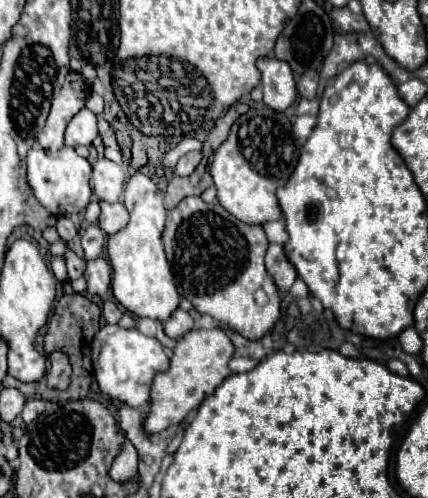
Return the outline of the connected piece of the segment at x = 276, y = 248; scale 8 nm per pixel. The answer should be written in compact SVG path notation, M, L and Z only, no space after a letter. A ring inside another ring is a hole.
M269 244L269 250L265 254L265 266L273 276L279 292L289 292L289 288L297 278L297 270L285 256L285 250L281 244Z

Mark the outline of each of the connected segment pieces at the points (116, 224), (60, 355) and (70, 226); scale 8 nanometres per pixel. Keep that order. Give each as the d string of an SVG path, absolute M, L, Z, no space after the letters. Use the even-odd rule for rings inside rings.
M101 202L101 216L99 216L99 228L107 234L115 234L117 230L125 228L129 222L129 212L123 202Z
M53 350L51 356L51 370L45 376L47 378L47 386L55 388L55 390L65 390L71 382L71 362L69 356L61 350Z
M59 217L56 223L56 229L63 241L68 243L77 235L77 228L73 222L66 217Z

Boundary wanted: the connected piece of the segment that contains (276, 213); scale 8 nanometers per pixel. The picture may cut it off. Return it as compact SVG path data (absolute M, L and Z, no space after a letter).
M251 104L251 108L237 118L229 138L217 148L211 164L211 176L217 188L219 204L245 224L265 224L281 220L283 212L275 190L285 186L297 166L301 144L291 130L285 114L277 114L265 104Z

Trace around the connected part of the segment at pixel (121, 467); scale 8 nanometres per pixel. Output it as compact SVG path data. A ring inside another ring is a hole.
M131 442L123 444L123 452L115 458L109 474L117 482L125 482L137 474L137 450Z

